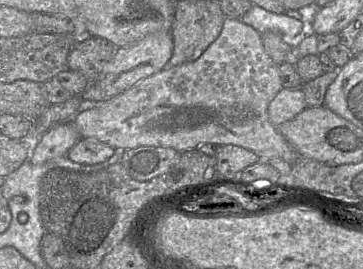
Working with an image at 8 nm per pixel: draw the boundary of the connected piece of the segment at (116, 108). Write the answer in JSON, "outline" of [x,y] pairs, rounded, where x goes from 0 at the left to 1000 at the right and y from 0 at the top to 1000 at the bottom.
{"outline":[[[623,67],[612,112],[598,145],[565,186],[565,193],[537,227],[507,234],[479,249],[455,249],[435,271],[405,286],[347,338],[284,379],[270,379],[242,405],[226,405],[190,450],[215,487],[223,513],[262,513],[320,561],[344,561],[386,543],[466,546],[490,565],[534,558],[551,535],[587,535],[598,543],[645,539],[700,565],[713,599],[741,599],[771,587],[799,613],[807,613],[821,591],[821,569],[777,509],[766,480],[747,461],[738,435],[741,383],[755,368],[766,342],[780,331],[777,297],[769,271],[769,242],[760,238],[727,182],[719,126],[700,104],[667,86],[661,74]]]}

